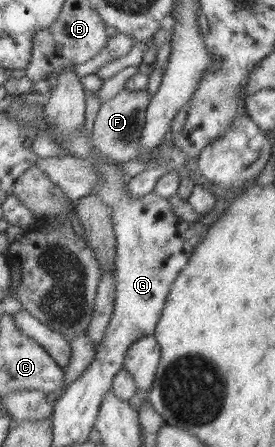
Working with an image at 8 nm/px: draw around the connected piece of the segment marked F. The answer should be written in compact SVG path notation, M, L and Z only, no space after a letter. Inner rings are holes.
M146 89L141 91L122 90L109 102L101 104L94 119L89 142L101 153L116 161L127 162L138 154L141 128L145 123L145 110L150 96Z

